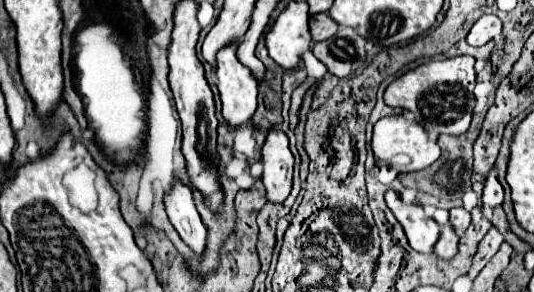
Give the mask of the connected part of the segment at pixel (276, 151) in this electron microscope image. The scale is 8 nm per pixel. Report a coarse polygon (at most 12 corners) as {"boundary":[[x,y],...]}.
{"boundary":[[272,126],[262,146],[268,202],[292,188],[294,154],[288,136]]}

